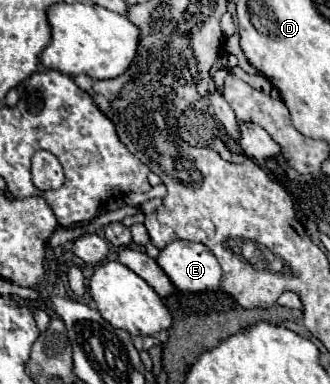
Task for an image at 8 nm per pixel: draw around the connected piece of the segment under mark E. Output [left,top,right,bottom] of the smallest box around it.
[156,241,222,291]

